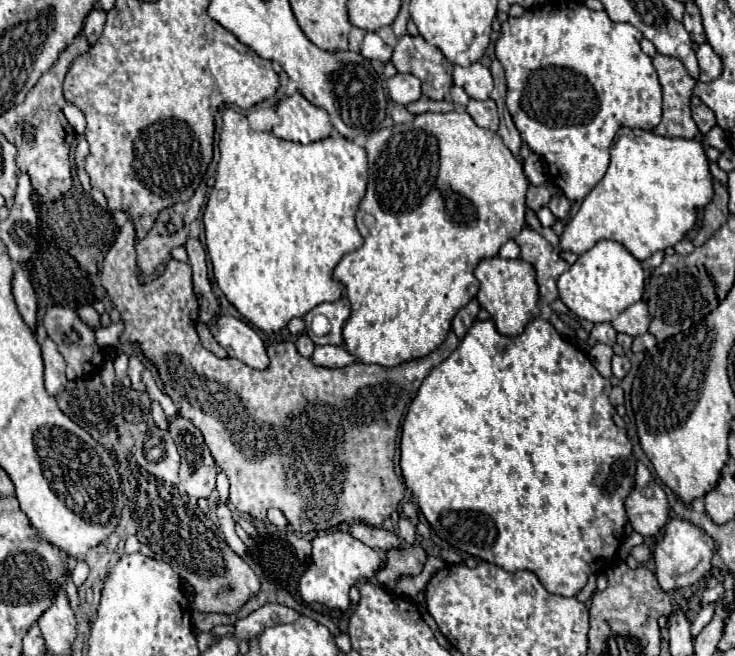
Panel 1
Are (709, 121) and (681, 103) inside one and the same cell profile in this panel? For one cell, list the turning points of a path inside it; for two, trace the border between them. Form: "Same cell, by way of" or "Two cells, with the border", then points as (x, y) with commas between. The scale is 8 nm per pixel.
Two cells, with the border (692, 97), (692, 117), (693, 120), (695, 120), (695, 122), (697, 123), (697, 126), (699, 127), (701, 136)

